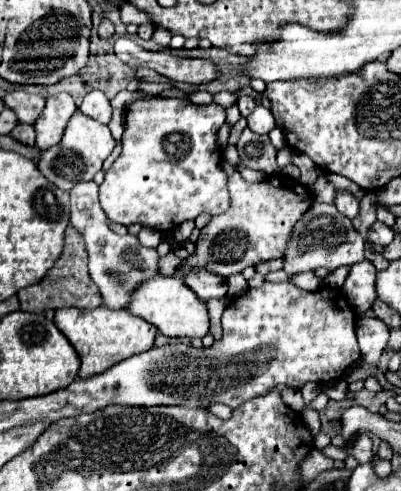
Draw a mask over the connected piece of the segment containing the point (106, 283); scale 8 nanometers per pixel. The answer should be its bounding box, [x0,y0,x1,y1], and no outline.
[70,184,158,308]

